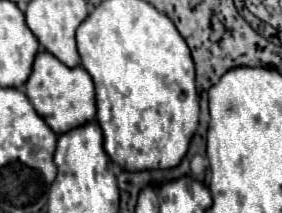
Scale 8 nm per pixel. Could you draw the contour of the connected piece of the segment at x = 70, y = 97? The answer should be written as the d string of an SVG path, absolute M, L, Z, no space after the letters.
M41 50L35 56L33 72L25 82L25 94L29 96L37 114L57 134L67 132L69 128L77 128L77 124L85 124L85 120L93 120L97 112L95 110L95 88L93 88L93 80L89 72L85 72L85 68L81 66L75 66L75 68L65 66L47 50Z

